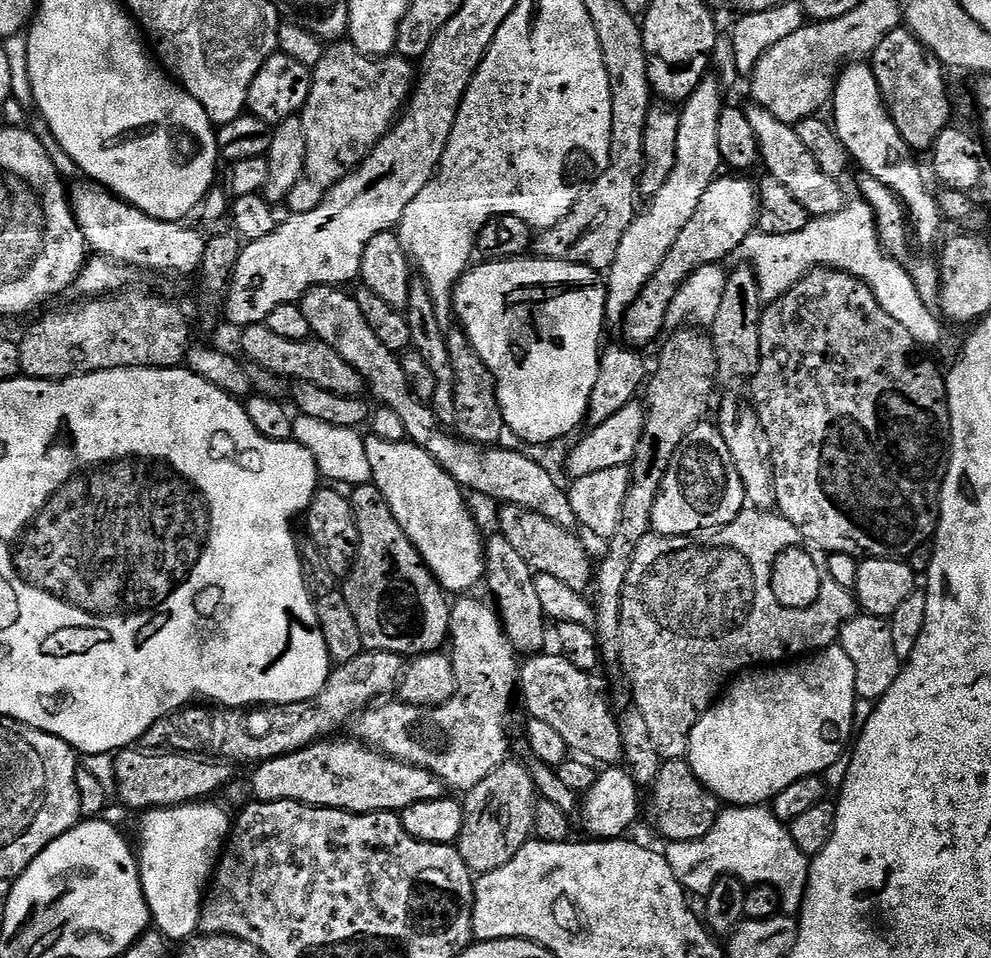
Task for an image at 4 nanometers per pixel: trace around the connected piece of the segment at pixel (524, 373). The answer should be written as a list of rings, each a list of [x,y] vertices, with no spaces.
[[[543,258],[489,260],[477,263],[477,265],[477,268],[476,265],[469,267],[456,284],[456,290],[452,293],[454,316],[459,327],[463,328],[464,333],[468,336],[468,341],[472,343],[476,356],[488,367],[489,374],[496,380],[496,393],[500,399],[500,409],[504,415],[505,425],[508,425],[514,434],[520,436],[529,445],[532,443],[547,446],[554,440],[571,437],[571,432],[579,424],[585,423],[588,415],[588,403],[590,402],[590,390],[594,390],[594,382],[598,378],[598,366],[600,365],[600,353],[602,351],[600,335],[603,334],[604,328],[606,329],[604,311],[608,297],[608,290],[602,283],[601,273],[586,266],[578,266],[570,262],[554,262]]]

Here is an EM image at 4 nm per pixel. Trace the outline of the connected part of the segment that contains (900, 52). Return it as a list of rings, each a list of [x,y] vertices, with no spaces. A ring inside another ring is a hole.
[[[904,26],[890,31],[881,40],[870,57],[870,63],[884,104],[903,141],[915,152],[929,151],[938,134],[951,121],[943,64]]]

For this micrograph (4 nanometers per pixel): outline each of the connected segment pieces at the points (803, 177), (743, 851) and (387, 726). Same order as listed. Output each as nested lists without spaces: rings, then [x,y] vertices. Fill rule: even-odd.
[[[757,106],[749,107],[747,114],[760,147],[760,160],[768,167],[767,175],[778,178],[778,182],[786,186],[786,190],[806,208],[810,216],[829,216],[845,207],[841,181],[822,174],[822,166],[818,166],[818,162],[814,162],[814,154],[802,146],[802,138],[798,138],[793,125],[783,124],[766,109]]]
[[[725,807],[708,834],[690,842],[671,842],[667,847],[663,854],[668,859],[670,870],[674,870],[674,878],[678,878],[684,891],[693,897],[706,897],[716,880],[733,876],[748,886],[768,884],[780,895],[785,913],[800,911],[804,887],[808,884],[810,860],[798,850],[798,846],[794,846],[788,825],[777,819],[767,807]]]
[[[472,612],[464,616],[472,628],[464,628],[460,632],[460,648],[464,652],[472,652],[472,668],[463,669],[462,674],[456,677],[456,693],[436,708],[419,708],[413,704],[395,702],[380,702],[360,713],[354,721],[355,739],[365,743],[369,748],[375,748],[383,752],[385,756],[393,756],[404,764],[413,764],[438,779],[443,780],[449,789],[457,788],[460,794],[466,794],[490,770],[494,770],[506,758],[504,752],[508,748],[508,710],[510,704],[508,696],[504,692],[515,693],[518,688],[518,653],[508,641],[508,635],[504,632],[499,622],[492,624],[488,620],[476,620]]]

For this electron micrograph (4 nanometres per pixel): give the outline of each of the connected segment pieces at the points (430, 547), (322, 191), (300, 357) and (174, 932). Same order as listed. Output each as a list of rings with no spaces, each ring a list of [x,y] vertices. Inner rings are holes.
[[[369,435],[365,439],[364,448],[372,471],[371,483],[376,484],[378,490],[382,490],[382,498],[386,498],[386,503],[390,506],[398,526],[402,526],[406,538],[414,542],[418,554],[424,560],[424,565],[432,571],[433,578],[440,583],[445,593],[468,592],[479,580],[481,583],[486,576],[485,537],[480,536],[480,528],[476,525],[467,502],[464,501],[465,493],[460,485],[454,482],[454,478],[450,478],[450,474],[446,474],[446,470],[442,470],[442,466],[438,466],[438,462],[434,462],[434,458],[426,454],[426,450],[422,450],[407,439],[386,442],[382,438]]]
[[[351,42],[325,47],[322,62],[312,69],[310,98],[299,115],[306,134],[306,158],[302,178],[286,201],[289,213],[314,210],[334,185],[355,172],[372,153],[376,143],[396,123],[414,87],[412,63],[400,54],[363,56]]]
[[[263,323],[252,324],[239,335],[240,348],[248,355],[247,359],[270,370],[276,376],[284,377],[285,381],[322,386],[322,390],[330,390],[343,396],[360,396],[365,391],[366,385],[360,375],[337,352],[330,350],[330,346],[326,346],[320,340],[278,338],[278,334],[274,334],[274,330],[270,330]]]
[[[193,802],[190,804],[178,804],[174,808],[153,808],[145,811],[144,816],[140,820],[140,848],[138,844],[138,859],[140,862],[140,877],[142,878],[142,890],[144,897],[148,903],[148,909],[152,915],[152,924],[158,929],[161,937],[167,938],[169,941],[177,940],[183,942],[197,935],[200,926],[200,907],[204,905],[206,889],[215,873],[217,863],[226,847],[226,841],[230,835],[230,816],[223,812],[218,805],[212,804],[216,802]]]

